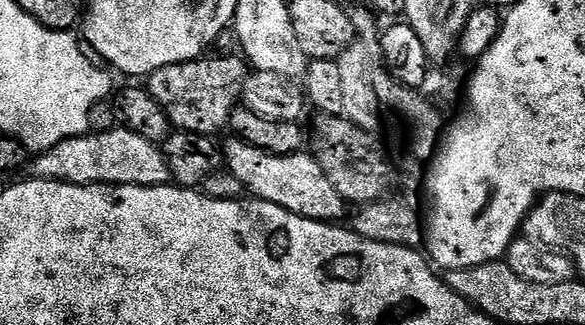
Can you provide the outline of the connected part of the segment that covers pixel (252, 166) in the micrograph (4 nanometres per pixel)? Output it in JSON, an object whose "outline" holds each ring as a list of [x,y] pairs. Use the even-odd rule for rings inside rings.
{"outline":[[[238,137],[231,139],[227,145],[224,144],[223,161],[225,167],[233,173],[234,179],[248,190],[246,192],[250,196],[281,205],[306,219],[334,223],[342,220],[339,218],[347,209],[346,202],[333,188],[315,156],[305,151],[291,155],[275,155]]]}

